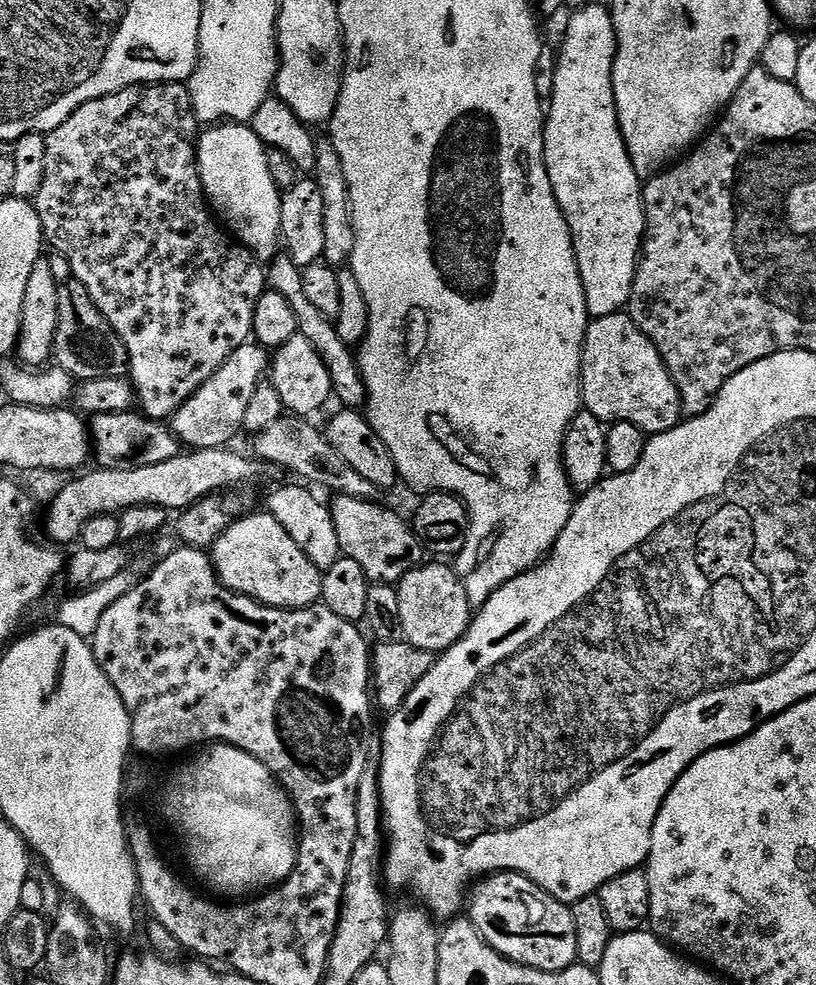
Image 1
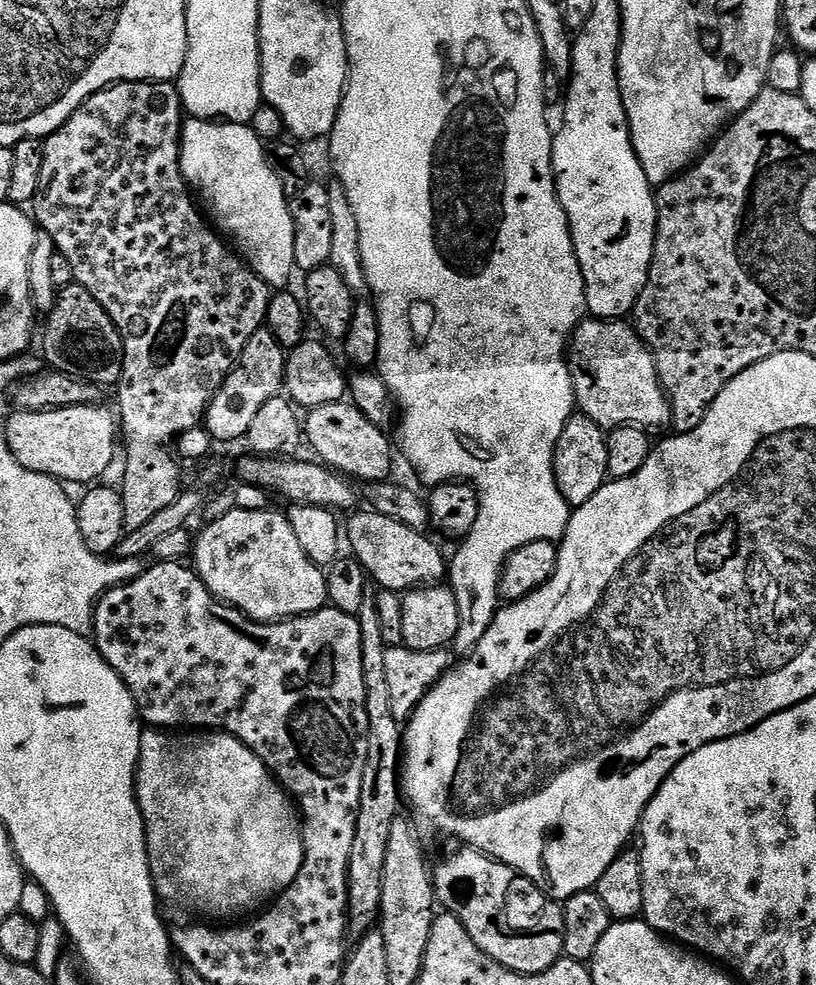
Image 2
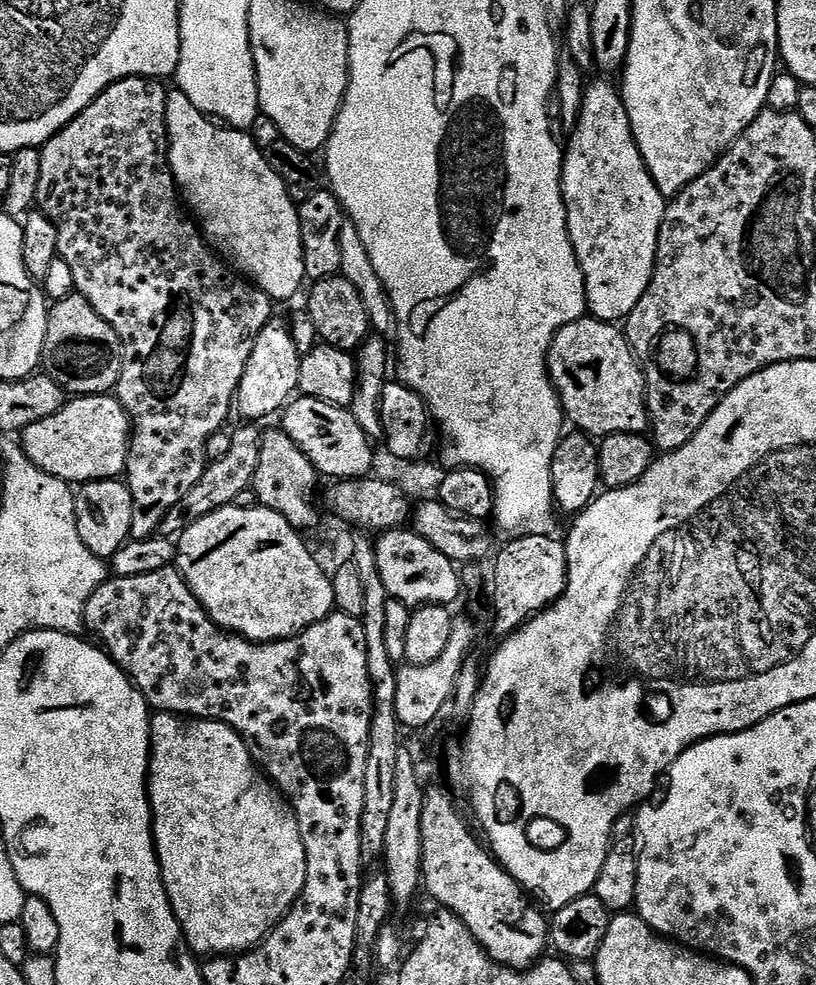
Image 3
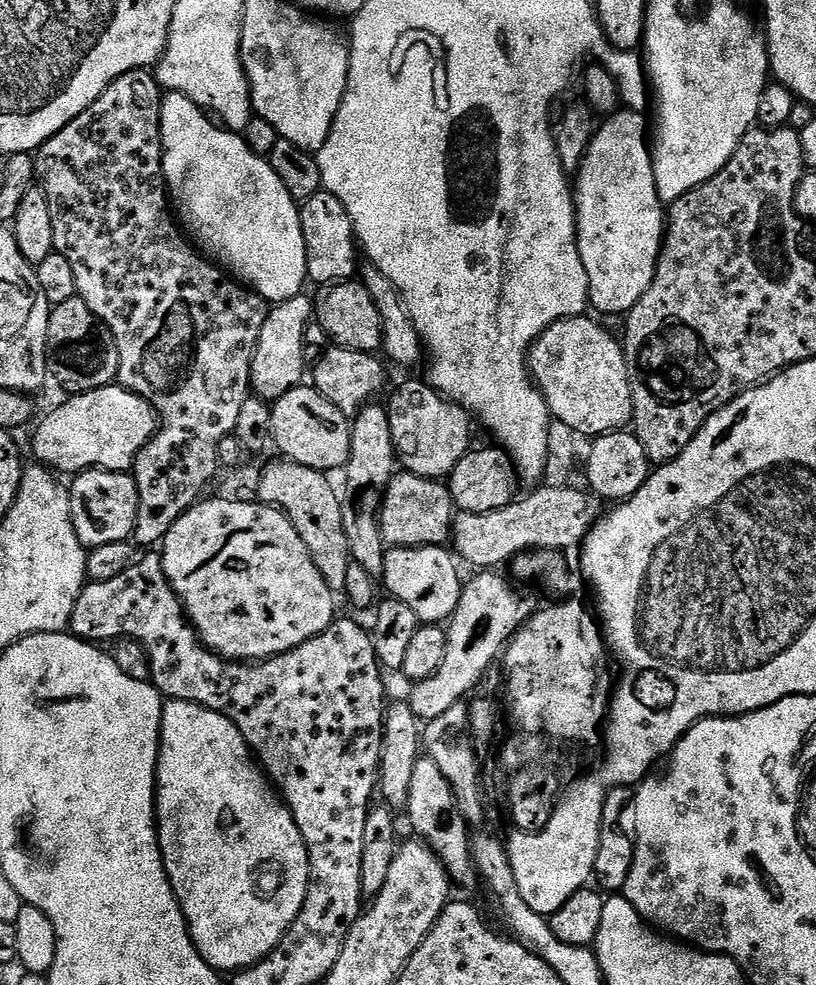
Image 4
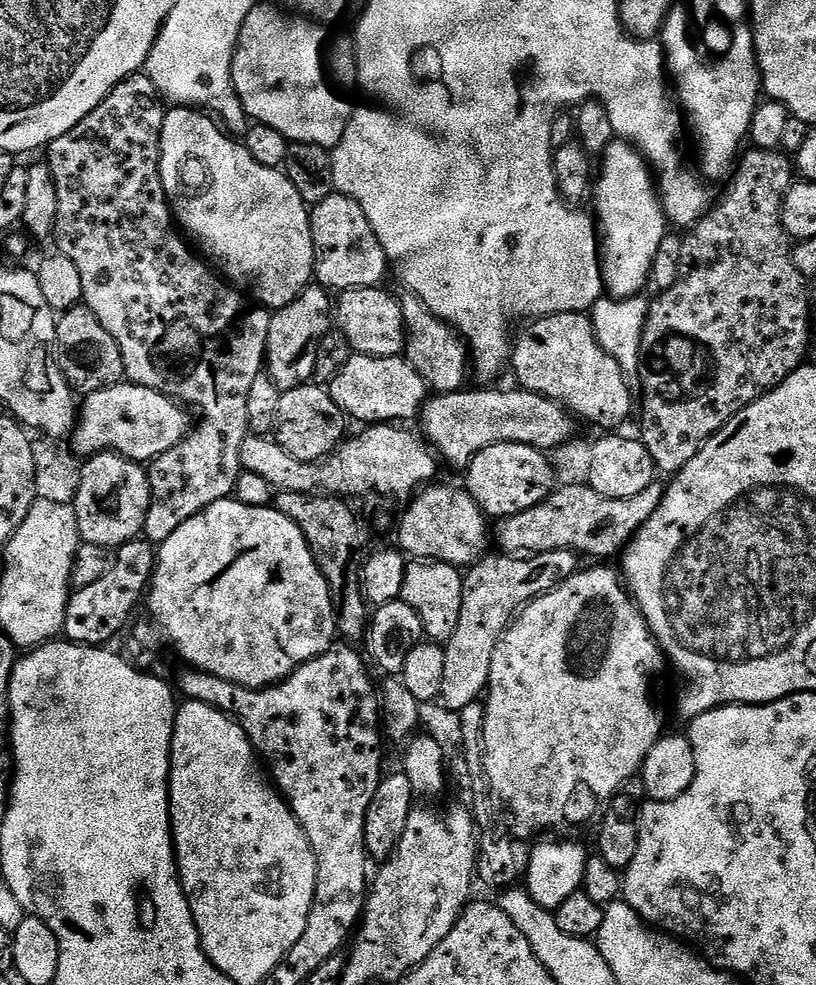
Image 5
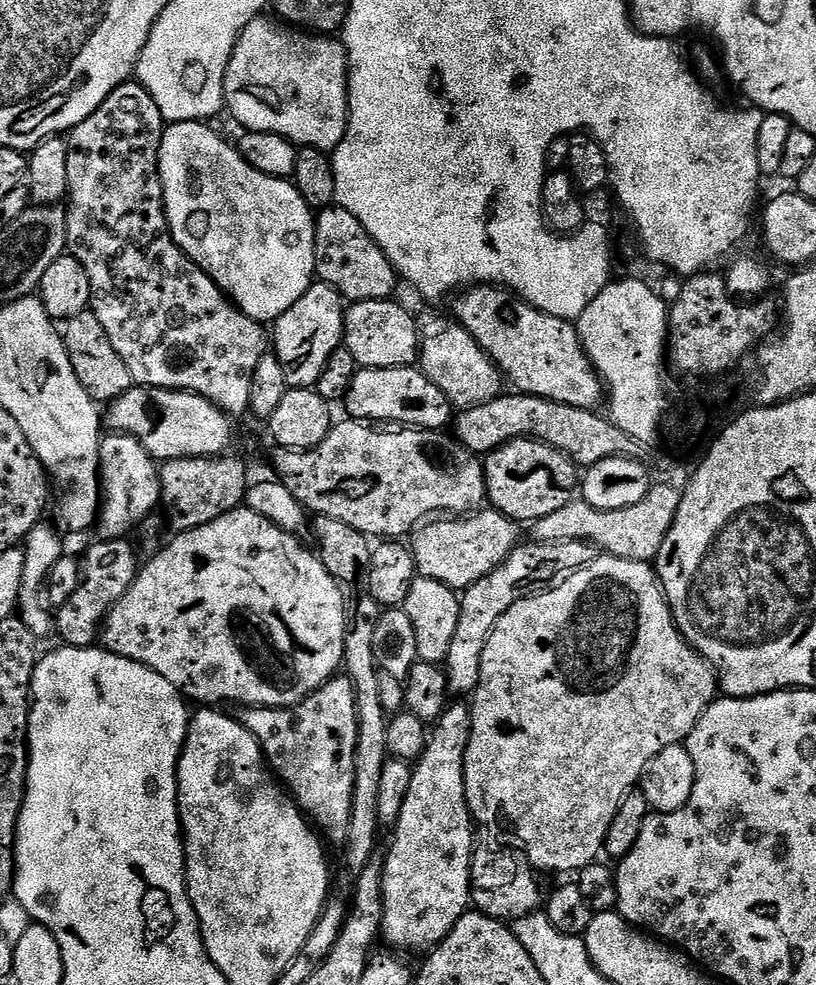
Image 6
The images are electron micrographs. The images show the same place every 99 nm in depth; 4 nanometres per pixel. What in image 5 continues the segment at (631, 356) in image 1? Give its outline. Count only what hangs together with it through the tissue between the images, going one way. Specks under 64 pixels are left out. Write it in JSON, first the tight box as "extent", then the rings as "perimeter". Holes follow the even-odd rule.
{"extent":[510,312,634,430],"perimeter":[[[559,312],[556,316],[542,316],[536,319],[533,319],[531,323],[527,326],[529,328],[524,328],[518,335],[515,337],[514,343],[512,345],[512,350],[510,353],[510,365],[512,364],[512,368],[516,371],[516,380],[521,389],[526,392],[537,392],[539,396],[545,396],[546,398],[550,398],[551,400],[557,401],[564,405],[565,408],[568,409],[569,413],[573,417],[579,418],[581,416],[584,420],[589,420],[592,424],[597,424],[598,427],[604,428],[600,430],[616,430],[620,423],[623,422],[624,419],[627,418],[628,415],[633,415],[634,412],[634,396],[632,396],[628,390],[628,384],[626,381],[626,373],[620,369],[618,366],[618,362],[614,357],[610,354],[606,354],[606,350],[602,350],[602,346],[598,342],[598,338],[594,334],[594,330],[592,329],[591,319],[585,313],[582,312]]]}

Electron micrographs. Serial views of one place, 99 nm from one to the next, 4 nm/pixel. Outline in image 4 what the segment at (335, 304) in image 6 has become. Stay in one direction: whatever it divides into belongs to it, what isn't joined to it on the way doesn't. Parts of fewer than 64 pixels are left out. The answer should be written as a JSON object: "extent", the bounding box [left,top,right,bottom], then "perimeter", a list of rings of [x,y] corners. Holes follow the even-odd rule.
{"extent":[251,294,314,402],"perimeter":[[[301,294],[275,305],[269,311],[258,338],[256,353],[252,359],[251,391],[262,400],[275,402],[292,388],[301,387],[306,376],[304,362],[304,335],[314,316],[314,300],[311,295]]]}

